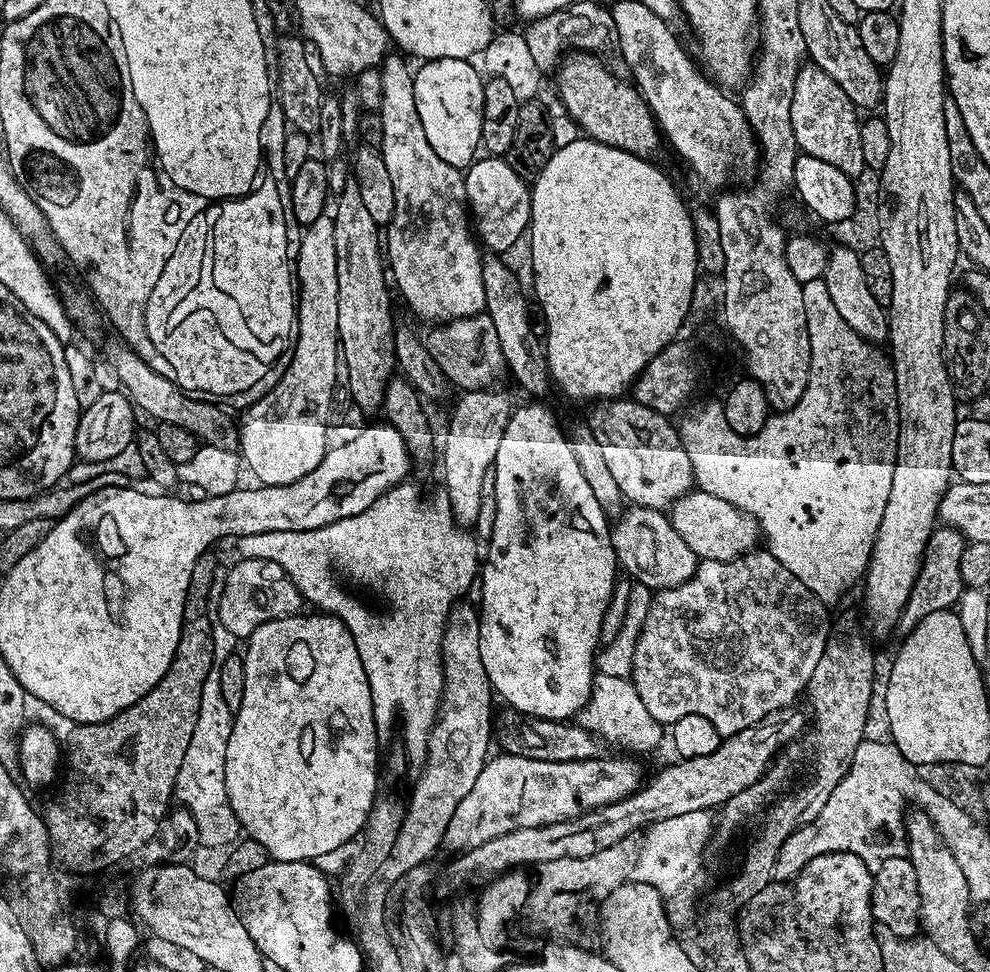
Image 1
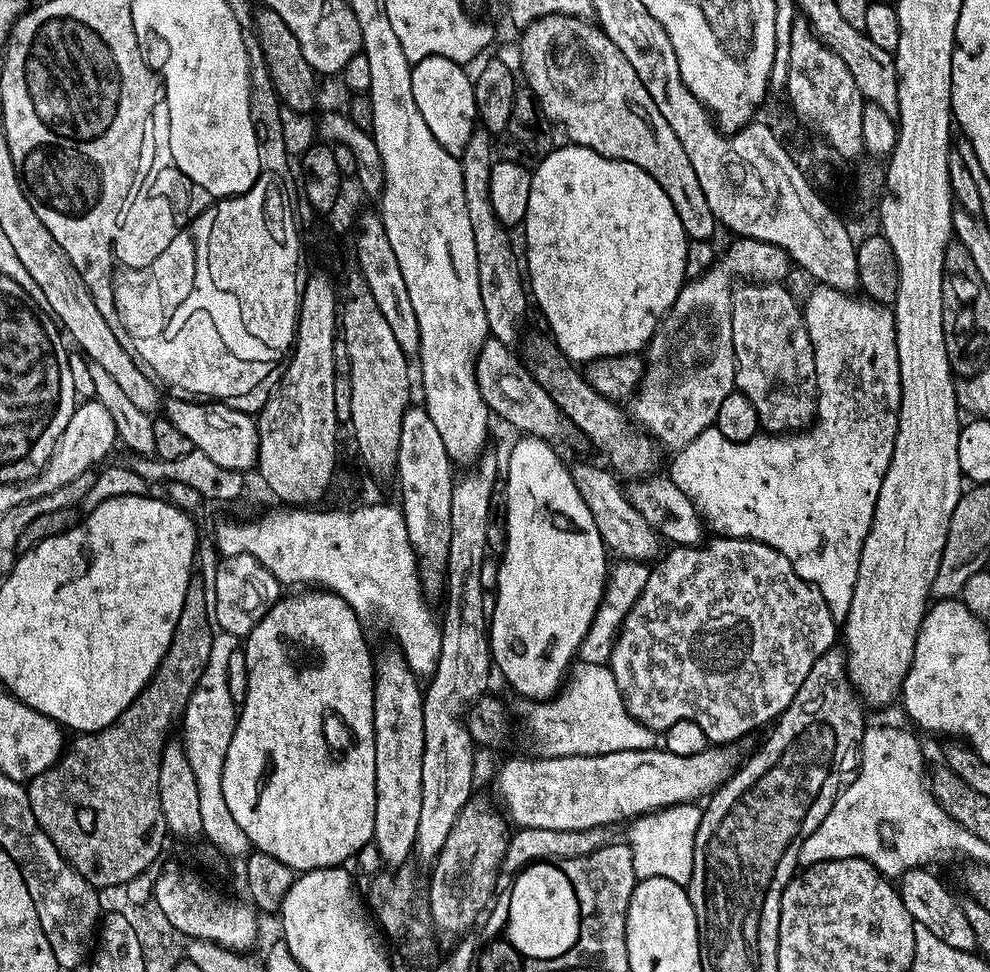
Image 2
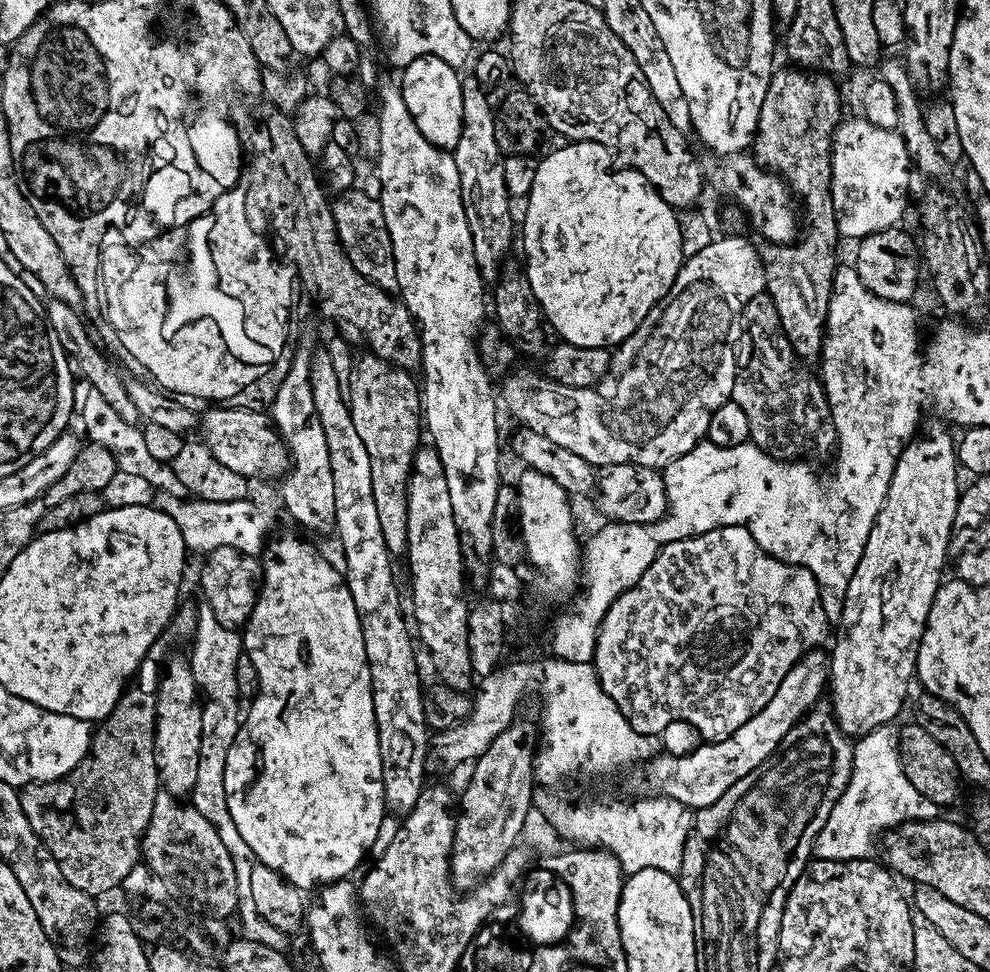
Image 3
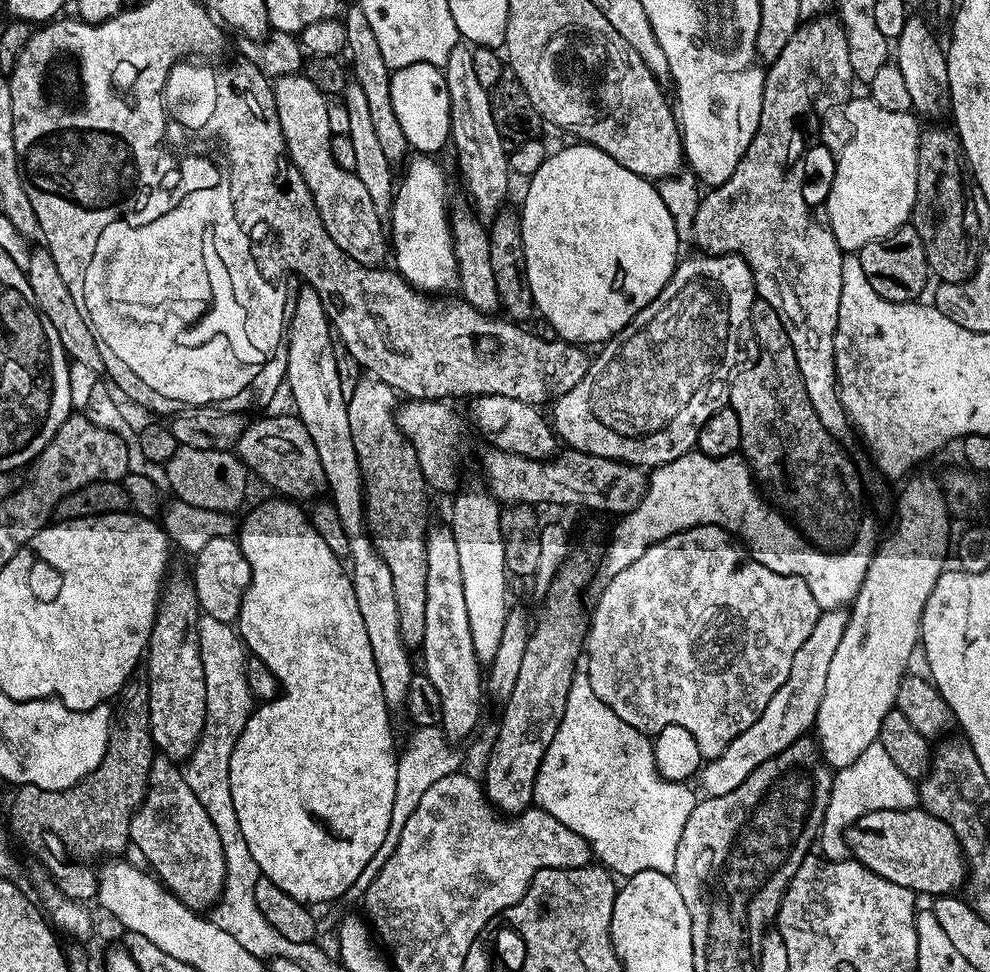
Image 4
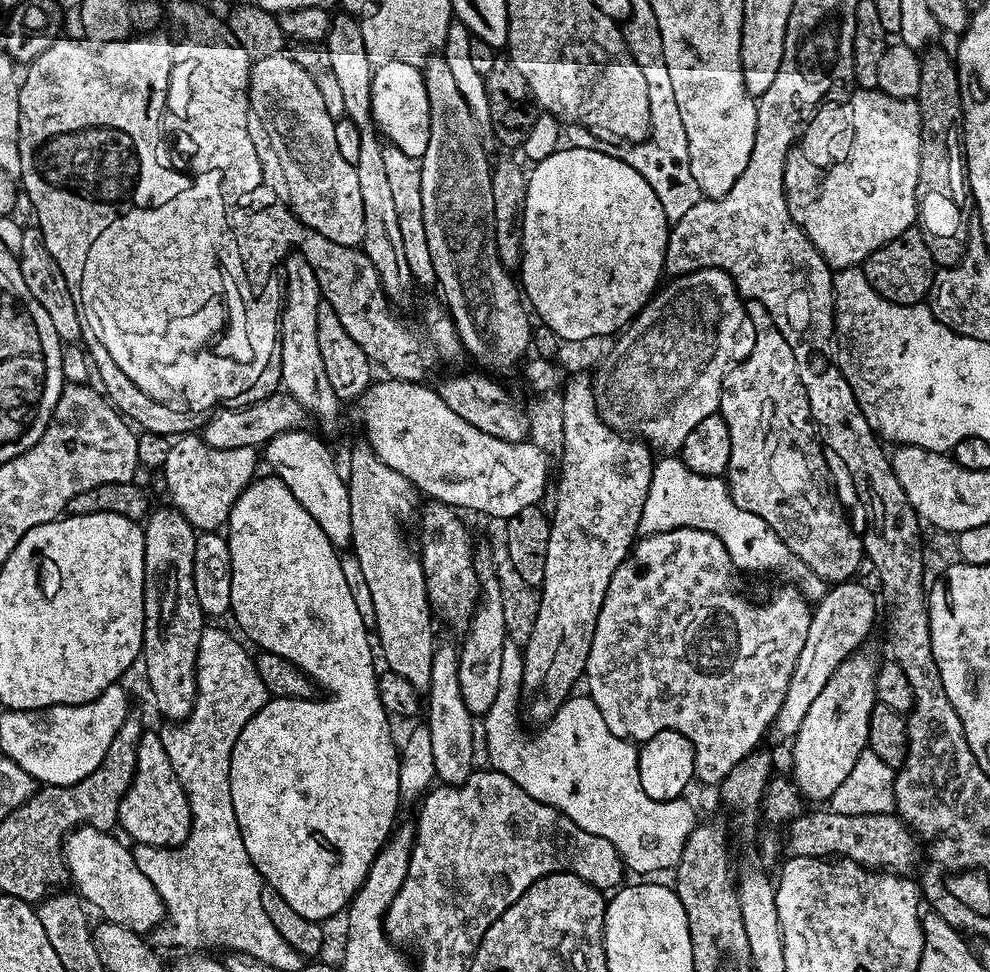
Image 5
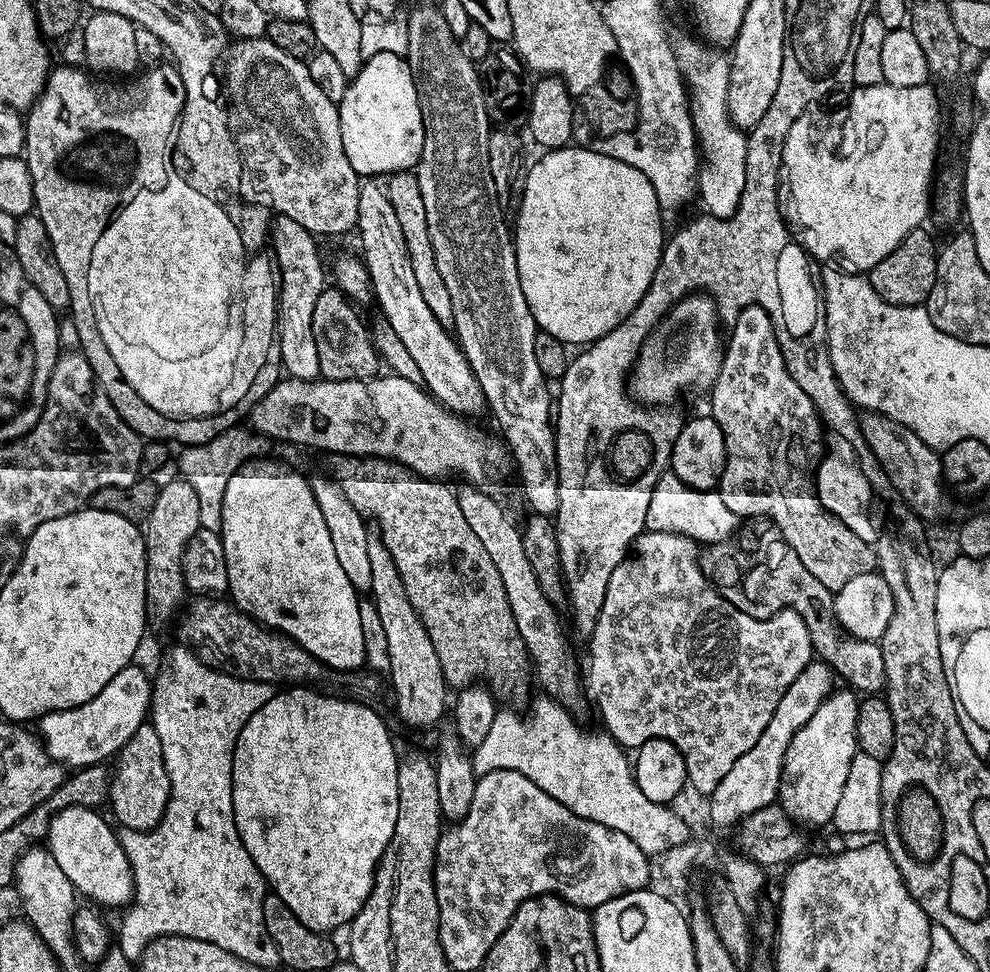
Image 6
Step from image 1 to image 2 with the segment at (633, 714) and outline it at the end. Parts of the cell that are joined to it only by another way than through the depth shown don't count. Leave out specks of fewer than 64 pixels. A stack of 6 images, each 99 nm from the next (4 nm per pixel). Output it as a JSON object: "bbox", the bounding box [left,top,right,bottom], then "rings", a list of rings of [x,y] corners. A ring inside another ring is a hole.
{"bbox":[528,663,658,756],"rings":[[[573,663],[560,691],[547,700],[535,703],[531,708],[532,719],[528,722],[528,728],[544,756],[597,756],[618,750],[654,748],[658,744],[657,733],[639,724],[626,710],[618,682],[614,682],[614,674],[608,664]]]}

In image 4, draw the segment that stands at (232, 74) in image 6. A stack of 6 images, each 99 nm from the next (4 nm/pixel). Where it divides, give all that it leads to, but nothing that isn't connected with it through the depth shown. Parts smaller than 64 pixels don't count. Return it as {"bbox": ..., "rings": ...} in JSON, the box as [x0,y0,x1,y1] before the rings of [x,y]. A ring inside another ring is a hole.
{"bbox":[273,74,390,265],"rings":[[[306,74],[279,77],[273,92],[277,106],[275,117],[281,126],[288,159],[298,174],[302,174],[306,186],[310,186],[318,214],[322,214],[322,226],[326,226],[326,234],[330,234],[330,238],[334,238],[334,242],[338,242],[338,246],[359,264],[383,265],[384,255],[389,255],[390,244],[386,239],[385,225],[384,228],[380,225],[383,224],[382,218],[374,206],[374,198],[370,198],[366,186],[362,186],[355,171],[334,162],[333,134],[330,121],[326,119],[329,97],[320,92]]]}

